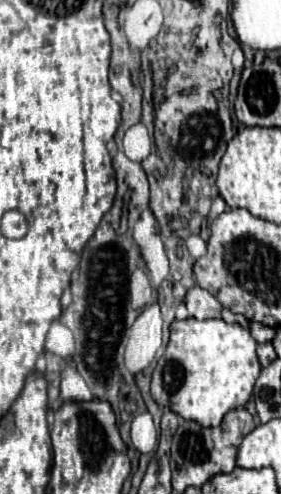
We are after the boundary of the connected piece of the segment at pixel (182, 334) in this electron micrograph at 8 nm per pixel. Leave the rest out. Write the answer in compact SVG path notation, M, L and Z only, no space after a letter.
M193 317L185 321L173 321L171 323L171 337L165 349L165 355L157 361L157 367L153 371L151 379L151 395L161 405L171 409L173 413L181 415L183 419L197 421L203 427L217 427L225 413L243 407L251 393L253 385L261 373L259 359L255 355L255 339L251 337L249 329L241 327L239 323L225 323L223 319L205 319L197 321Z

